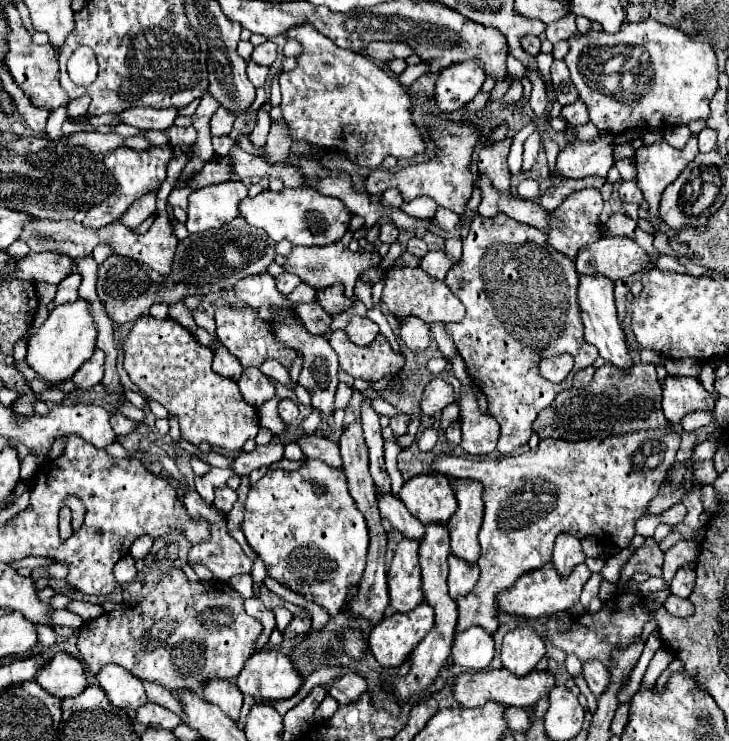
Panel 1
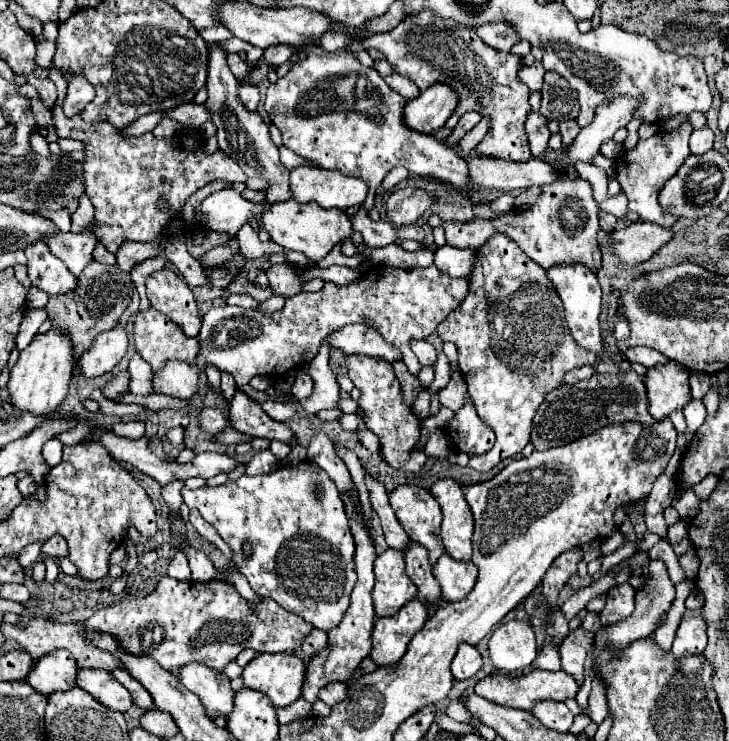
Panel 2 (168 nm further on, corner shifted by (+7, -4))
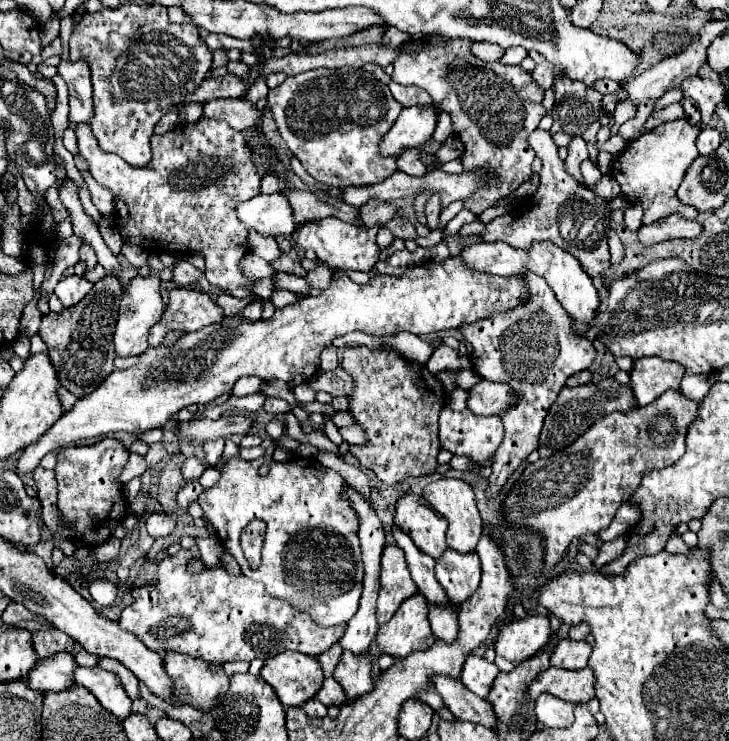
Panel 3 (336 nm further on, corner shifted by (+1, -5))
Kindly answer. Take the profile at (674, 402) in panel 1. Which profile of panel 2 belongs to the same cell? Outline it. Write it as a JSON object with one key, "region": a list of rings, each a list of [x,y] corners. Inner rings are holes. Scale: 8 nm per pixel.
{"region":[[[667,361],[649,367],[643,383],[647,387],[649,413],[655,421],[665,419],[675,409],[683,409],[691,401],[689,371],[681,363]]]}

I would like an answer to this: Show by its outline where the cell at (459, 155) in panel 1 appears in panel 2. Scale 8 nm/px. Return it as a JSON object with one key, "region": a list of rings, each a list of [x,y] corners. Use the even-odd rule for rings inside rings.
{"region":[[[413,187],[397,189],[389,195],[389,221],[397,227],[417,223],[433,201],[435,199],[431,199],[421,189]]]}

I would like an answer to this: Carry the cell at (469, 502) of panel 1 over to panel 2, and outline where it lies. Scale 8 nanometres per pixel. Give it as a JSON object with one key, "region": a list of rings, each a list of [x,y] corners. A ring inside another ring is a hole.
{"region":[[[455,479],[437,481],[429,493],[437,499],[443,511],[441,539],[445,551],[459,561],[471,559],[471,535],[473,535],[473,515],[463,497],[463,487]]]}

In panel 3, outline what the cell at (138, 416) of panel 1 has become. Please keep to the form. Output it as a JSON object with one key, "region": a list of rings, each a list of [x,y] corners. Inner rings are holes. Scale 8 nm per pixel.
{"region":[[[63,386],[57,390],[57,394],[59,394],[59,399],[63,404],[64,411],[71,410],[74,404],[79,400],[77,396],[69,392],[66,388],[63,388]]]}

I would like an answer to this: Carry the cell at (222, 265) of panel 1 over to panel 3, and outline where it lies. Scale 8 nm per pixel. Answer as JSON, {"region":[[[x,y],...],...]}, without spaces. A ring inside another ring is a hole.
{"region":[[[107,274],[93,284],[91,292],[81,300],[81,316],[65,308],[65,318],[43,318],[39,326],[41,338],[49,346],[51,362],[55,364],[59,382],[63,388],[83,398],[89,396],[113,370],[113,332],[117,324],[117,310],[123,298],[121,280],[113,274]]]}

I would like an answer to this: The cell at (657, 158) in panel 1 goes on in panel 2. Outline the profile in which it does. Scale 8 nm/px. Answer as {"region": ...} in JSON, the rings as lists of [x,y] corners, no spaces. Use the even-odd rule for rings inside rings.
{"region":[[[683,123],[679,129],[669,131],[669,133],[657,133],[645,141],[639,141],[635,149],[625,151],[621,157],[615,161],[615,171],[617,171],[617,181],[623,189],[623,193],[629,199],[629,209],[635,211],[641,219],[657,223],[661,227],[671,229],[677,221],[677,217],[665,213],[657,201],[659,191],[663,185],[677,173],[677,169],[683,165],[685,157],[689,155],[689,135],[693,127],[689,123]]]}

